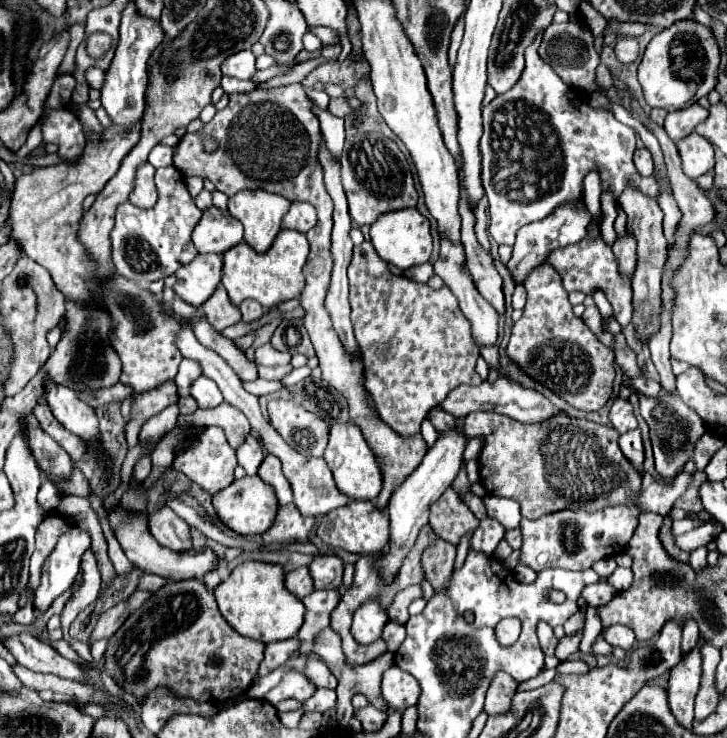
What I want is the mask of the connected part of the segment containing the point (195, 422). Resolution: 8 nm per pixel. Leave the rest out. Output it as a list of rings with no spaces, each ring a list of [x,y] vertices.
[[[221,403],[213,409],[197,409],[191,415],[179,415],[177,418],[178,427],[205,427],[205,426],[219,426],[225,435],[227,441],[237,449],[245,435],[251,431],[247,417],[233,405],[229,403]]]

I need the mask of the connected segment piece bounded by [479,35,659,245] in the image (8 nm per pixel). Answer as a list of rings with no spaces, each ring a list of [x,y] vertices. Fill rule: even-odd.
[[[541,35],[525,53],[527,65],[517,85],[483,107],[481,183],[489,199],[489,233],[499,245],[513,245],[519,227],[545,219],[557,205],[579,201],[583,197],[583,177],[591,169],[599,171],[603,191],[611,189],[615,201],[627,187],[625,179],[651,199],[659,191],[657,181],[639,175],[633,165],[635,131],[619,123],[613,113],[592,108],[588,96],[567,87],[539,57],[539,43]],[[507,137],[511,137],[509,151],[521,151],[517,161],[503,157]]]

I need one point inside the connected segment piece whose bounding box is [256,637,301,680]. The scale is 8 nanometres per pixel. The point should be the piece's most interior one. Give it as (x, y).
(276, 653)

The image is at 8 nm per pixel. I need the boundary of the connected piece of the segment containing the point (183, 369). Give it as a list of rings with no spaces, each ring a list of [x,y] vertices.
[[[183,359],[181,367],[179,367],[179,373],[177,373],[177,379],[175,379],[179,396],[189,396],[192,382],[201,375],[201,365],[195,359]]]

